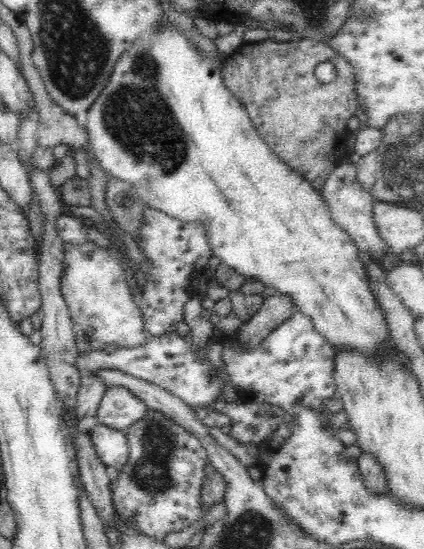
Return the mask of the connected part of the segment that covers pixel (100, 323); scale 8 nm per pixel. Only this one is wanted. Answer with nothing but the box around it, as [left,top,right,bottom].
[60,239,148,347]

